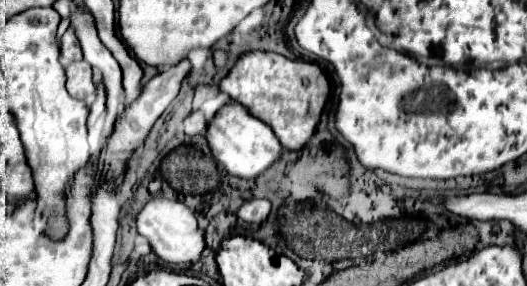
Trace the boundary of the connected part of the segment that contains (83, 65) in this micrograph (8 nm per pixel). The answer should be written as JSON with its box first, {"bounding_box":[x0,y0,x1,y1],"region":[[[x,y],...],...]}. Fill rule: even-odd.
{"bounding_box":[65,61,95,99],"region":[[[87,61],[69,63],[65,67],[67,73],[67,91],[75,99],[87,99],[95,93],[95,85],[91,79],[91,65]]]}

